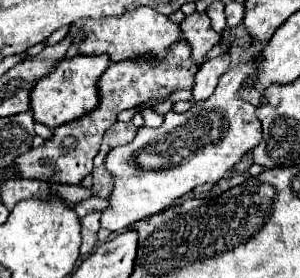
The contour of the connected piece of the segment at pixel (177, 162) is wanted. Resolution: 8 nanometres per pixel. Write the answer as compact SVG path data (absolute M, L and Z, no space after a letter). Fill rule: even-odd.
M251 61L229 69L219 79L215 93L207 101L193 105L185 113L167 113L163 119L163 125L157 129L145 127L145 125L139 127L135 139L129 145L115 147L105 155L105 169L111 173L113 191L107 197L109 207L101 211L101 227L103 229L119 233L149 215L161 213L175 199L189 193L193 187L203 185L203 183L217 183L235 163L241 161L241 157L247 151L253 151L257 147L257 143L261 141L261 121L257 119L257 109L251 103L241 101L237 97L237 91L241 89L241 85L245 81L249 81L253 71L255 71L255 65Z

